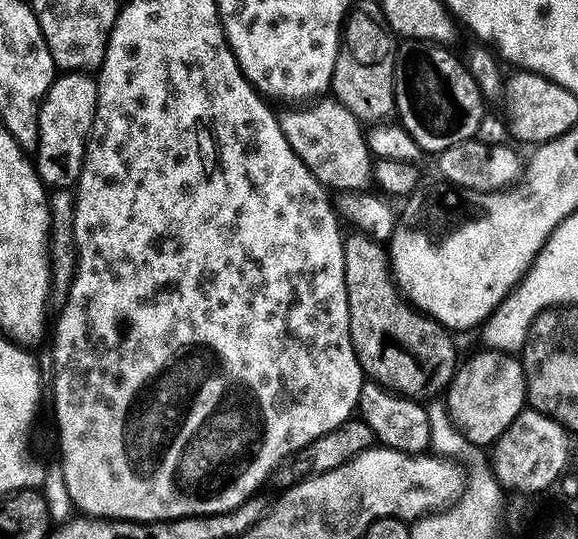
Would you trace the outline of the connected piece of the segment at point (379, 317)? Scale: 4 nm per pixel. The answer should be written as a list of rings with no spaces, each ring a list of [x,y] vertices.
[[[352,233],[345,242],[345,284],[349,292],[349,320],[351,339],[364,375],[374,385],[398,394],[401,398],[427,400],[430,394],[442,395],[450,387],[457,373],[455,342],[446,326],[428,318],[403,297],[389,269],[389,258],[384,247],[365,233]]]

